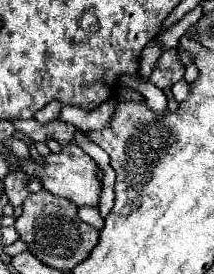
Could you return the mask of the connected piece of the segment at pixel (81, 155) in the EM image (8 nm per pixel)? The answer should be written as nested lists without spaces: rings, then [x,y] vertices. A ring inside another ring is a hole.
[[[70,143],[66,147],[62,147],[62,153],[50,153],[48,157],[44,157],[46,167],[38,165],[34,159],[30,163],[22,163],[22,169],[30,175],[40,175],[44,189],[58,195],[58,197],[66,197],[70,201],[74,201],[78,207],[100,207],[100,195],[102,195],[102,183],[98,179],[98,165],[96,161],[86,155],[78,145]]]

